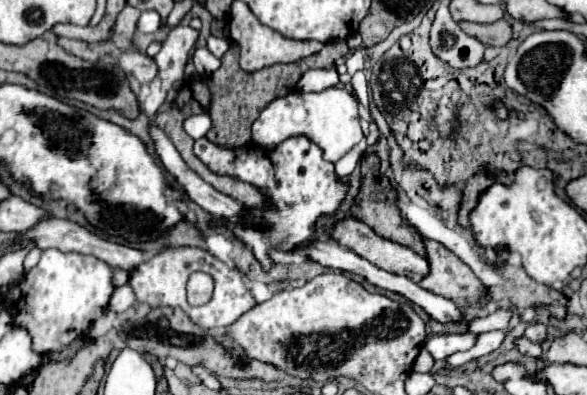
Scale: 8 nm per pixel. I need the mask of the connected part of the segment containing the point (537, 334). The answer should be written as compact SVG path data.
M542 322L530 324L530 326L526 328L524 336L526 336L528 340L532 340L532 342L542 342L544 336L546 336L546 324L542 324Z

